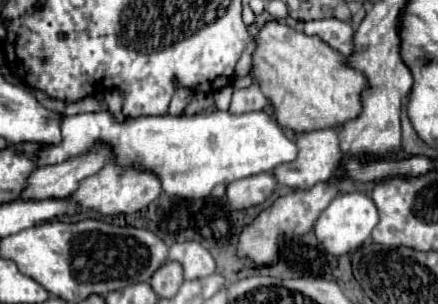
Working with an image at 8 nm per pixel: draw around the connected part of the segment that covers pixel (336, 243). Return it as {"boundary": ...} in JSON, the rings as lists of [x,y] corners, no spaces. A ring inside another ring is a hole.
{"boundary":[[[343,193],[335,197],[331,205],[319,215],[315,223],[315,237],[325,247],[327,253],[339,257],[363,245],[363,241],[371,235],[373,227],[377,225],[377,221],[379,221],[379,215],[377,215],[377,209],[371,197],[365,197],[361,193]]]}

